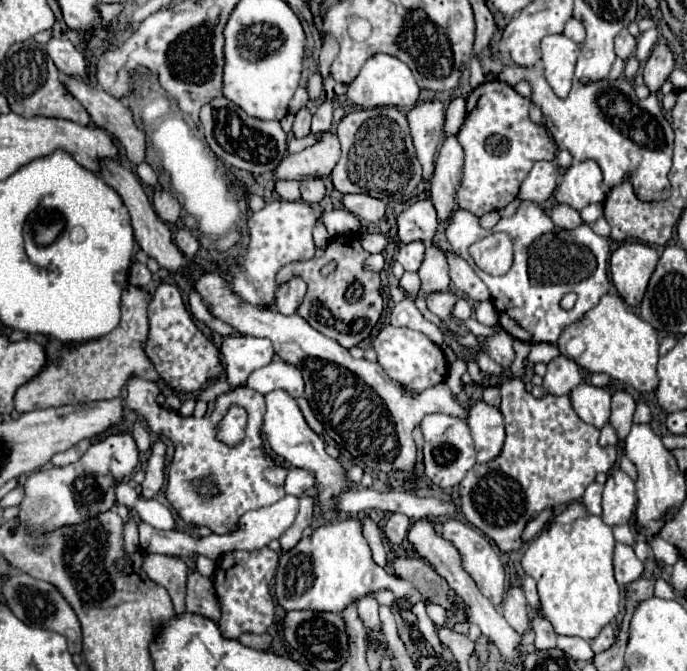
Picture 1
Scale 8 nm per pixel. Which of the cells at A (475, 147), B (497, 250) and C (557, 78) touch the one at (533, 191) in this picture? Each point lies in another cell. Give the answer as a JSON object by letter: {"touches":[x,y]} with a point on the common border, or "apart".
{"A":{"touches":[529,172]},"B":"apart","C":"apart"}

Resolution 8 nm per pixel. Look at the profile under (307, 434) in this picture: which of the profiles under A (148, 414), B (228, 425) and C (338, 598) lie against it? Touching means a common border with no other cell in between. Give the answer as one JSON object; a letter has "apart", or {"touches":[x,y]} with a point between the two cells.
{"A":{"touches":[261,424]},"B":"apart","C":{"touches":[331,521]}}

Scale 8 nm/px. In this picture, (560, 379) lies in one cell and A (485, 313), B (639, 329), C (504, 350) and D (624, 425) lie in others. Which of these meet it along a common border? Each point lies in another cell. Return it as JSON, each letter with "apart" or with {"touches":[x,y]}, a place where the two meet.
{"A":"apart","B":{"touches":[573,360]},"C":"apart","D":"apart"}

